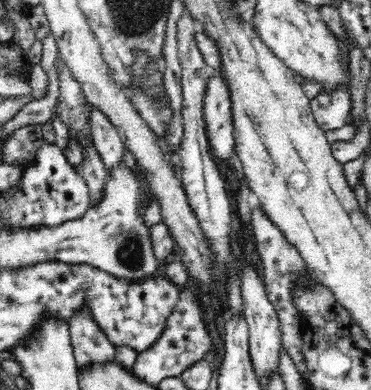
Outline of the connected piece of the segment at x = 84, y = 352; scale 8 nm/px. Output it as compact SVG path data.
M80 305L69 319L70 336L79 370L90 363L115 360L115 346L94 320L88 305Z

